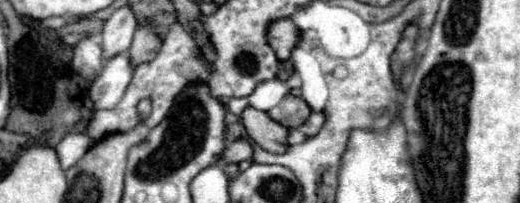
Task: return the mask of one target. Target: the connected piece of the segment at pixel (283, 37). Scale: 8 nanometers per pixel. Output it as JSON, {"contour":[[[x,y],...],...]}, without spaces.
{"contour":[[[291,19],[275,21],[269,27],[269,45],[275,49],[275,53],[281,61],[289,59],[291,51],[297,47],[299,41],[301,41],[301,31],[297,29],[297,25]]]}

